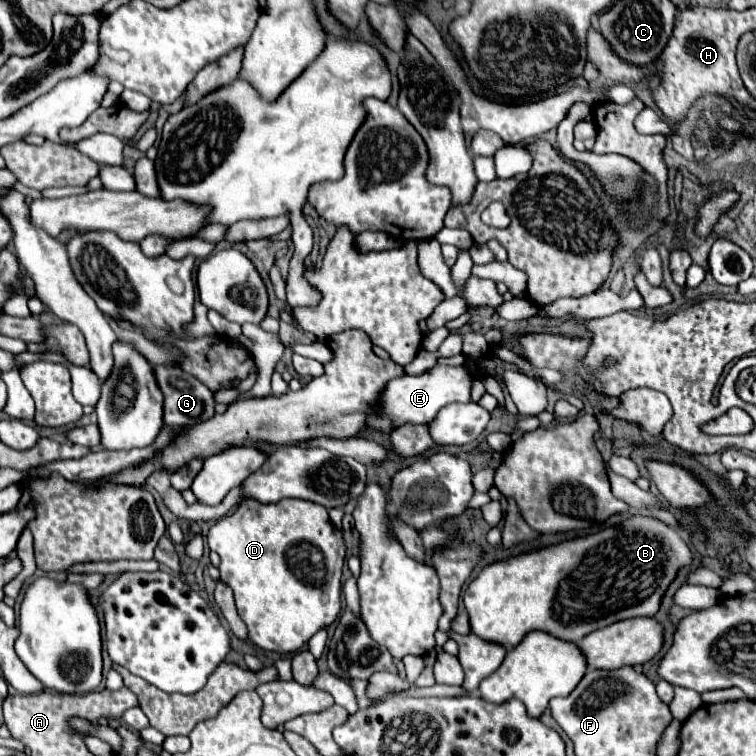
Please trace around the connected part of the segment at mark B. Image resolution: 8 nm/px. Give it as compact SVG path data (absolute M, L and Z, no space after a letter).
M630 516L596 534L578 536L484 566L464 592L464 606L470 616L472 632L506 648L514 648L532 630L544 630L562 640L580 642L586 634L618 620L654 616L660 610L668 586L684 566L692 566L692 560L690 546L676 528L650 516Z

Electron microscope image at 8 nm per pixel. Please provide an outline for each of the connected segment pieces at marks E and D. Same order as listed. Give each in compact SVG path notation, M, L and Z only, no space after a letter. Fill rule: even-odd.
M436 364L434 368L418 376L404 374L400 378L394 378L386 384L386 390L380 396L380 416L370 416L368 424L382 434L390 434L392 428L398 428L404 422L412 422L412 424L432 422L438 410L444 408L446 404L470 402L472 382L474 378L466 366L444 366L444 364Z
M294 498L276 504L248 500L232 516L216 522L206 540L222 560L222 582L232 588L238 616L248 628L248 640L258 648L294 654L318 630L328 628L338 618L346 546L342 532L330 522L324 506Z

